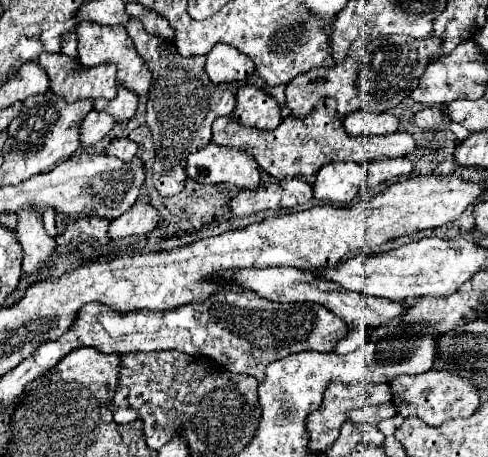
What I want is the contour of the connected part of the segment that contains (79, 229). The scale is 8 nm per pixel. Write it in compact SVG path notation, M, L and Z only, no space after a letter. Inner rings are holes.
M79 217L77 221L69 223L65 233L59 235L55 241L57 245L69 245L69 239L97 239L99 245L107 245L107 227L109 221L103 217Z

